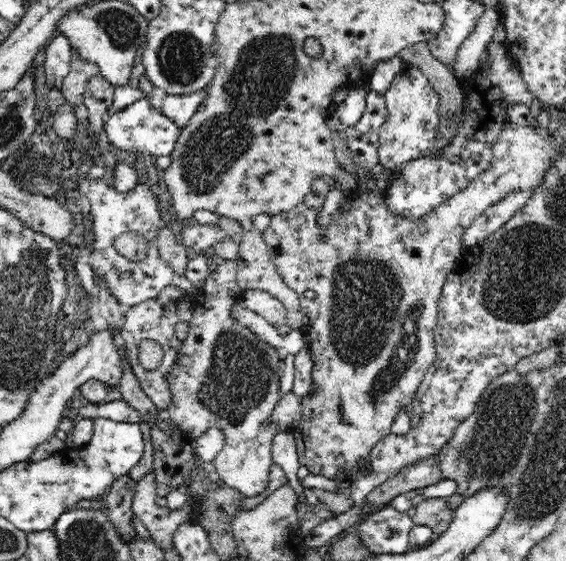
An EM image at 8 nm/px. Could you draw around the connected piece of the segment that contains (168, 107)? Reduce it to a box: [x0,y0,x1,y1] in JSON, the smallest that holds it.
[163,87,208,127]

